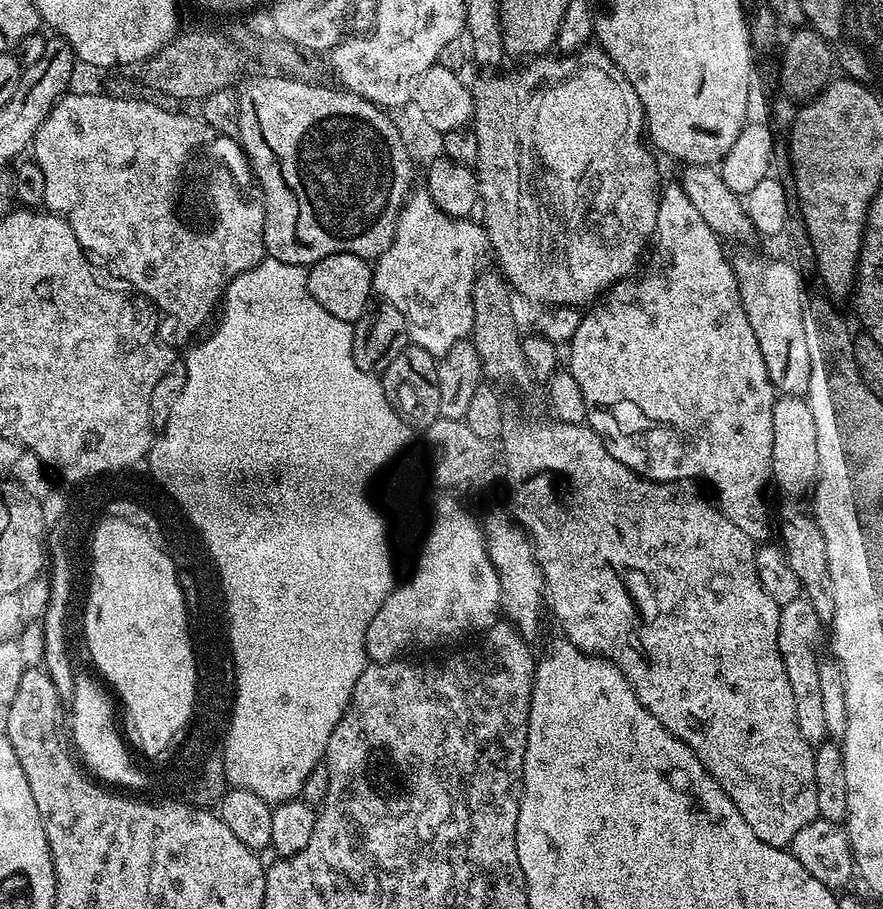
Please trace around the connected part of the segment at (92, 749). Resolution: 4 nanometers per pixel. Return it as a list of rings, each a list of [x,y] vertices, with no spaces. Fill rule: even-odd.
[[[78,678],[76,680],[73,699],[70,707],[70,738],[73,747],[77,750],[83,765],[99,781],[107,785],[132,790],[128,788],[144,788],[149,782],[149,776],[142,772],[140,767],[125,746],[124,737],[118,725],[116,706],[103,681],[90,678]]]

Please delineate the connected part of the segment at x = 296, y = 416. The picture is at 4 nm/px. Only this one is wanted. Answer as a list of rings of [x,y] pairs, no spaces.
[[[265,258],[258,266],[238,274],[228,283],[228,289],[223,294],[222,303],[218,308],[218,320],[219,316],[220,325],[201,344],[196,344],[192,349],[187,349],[186,354],[189,361],[186,366],[191,377],[190,390],[185,391],[183,404],[178,406],[174,413],[174,430],[168,431],[169,437],[163,446],[162,452],[157,456],[156,464],[158,475],[162,477],[164,484],[168,484],[168,488],[172,488],[172,492],[176,492],[176,496],[180,496],[180,500],[184,500],[184,504],[188,504],[188,512],[192,512],[192,516],[196,516],[196,524],[200,524],[200,528],[204,528],[204,536],[208,536],[208,544],[212,544],[212,552],[216,552],[216,560],[220,560],[220,572],[224,572],[224,584],[228,584],[228,608],[232,608],[232,644],[236,644],[236,664],[240,664],[241,712],[238,714],[238,722],[232,727],[230,760],[228,761],[226,778],[231,787],[250,790],[250,794],[258,794],[258,798],[262,798],[267,804],[275,806],[281,804],[283,800],[297,799],[300,796],[302,786],[306,782],[306,774],[310,774],[310,770],[314,770],[314,766],[322,763],[324,751],[330,742],[330,734],[334,734],[334,726],[338,726],[342,714],[347,710],[350,698],[354,694],[354,686],[358,682],[362,670],[369,663],[368,651],[366,650],[366,632],[374,614],[379,610],[386,586],[392,584],[392,568],[386,567],[384,527],[379,528],[376,512],[371,512],[368,509],[368,500],[362,494],[362,482],[366,479],[370,466],[381,463],[385,455],[391,454],[392,448],[397,448],[399,444],[410,440],[410,429],[407,424],[402,422],[402,418],[398,418],[398,414],[392,409],[390,402],[386,402],[386,394],[380,385],[380,376],[358,370],[357,363],[354,362],[354,358],[350,354],[349,325],[341,322],[338,318],[334,318],[334,314],[330,314],[330,310],[322,310],[322,306],[318,306],[314,294],[310,294],[308,289],[308,273],[301,265],[287,264],[286,262]]]

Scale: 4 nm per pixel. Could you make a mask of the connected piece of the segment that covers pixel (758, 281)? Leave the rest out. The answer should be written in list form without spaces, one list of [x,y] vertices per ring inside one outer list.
[[[748,246],[741,248],[744,249],[737,256],[731,257],[732,269],[746,310],[746,318],[750,318],[754,338],[758,338],[758,346],[762,350],[762,362],[766,362],[766,374],[770,374],[770,382],[780,396],[807,397],[810,386],[810,349],[806,347],[806,329],[802,323],[806,295],[804,296],[803,290],[800,289],[801,273],[794,266],[782,260],[775,260],[763,251],[751,252]]]

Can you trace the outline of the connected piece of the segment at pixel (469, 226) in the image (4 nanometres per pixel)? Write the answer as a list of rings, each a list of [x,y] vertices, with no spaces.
[[[413,190],[408,193],[408,198],[400,208],[400,216],[396,219],[396,233],[390,242],[390,246],[381,254],[380,259],[375,261],[372,269],[372,286],[375,295],[379,297],[383,303],[393,304],[405,316],[405,322],[408,324],[408,339],[411,343],[417,344],[422,350],[426,350],[434,357],[441,358],[447,354],[452,346],[459,340],[469,339],[472,335],[472,327],[474,326],[474,302],[472,301],[472,291],[474,290],[474,282],[478,275],[478,267],[476,268],[476,248],[489,247],[488,231],[484,229],[483,223],[477,222],[472,218],[457,218],[455,216],[447,216],[442,210],[438,210],[438,206],[434,202],[434,198],[430,198],[430,194],[426,190]]]

